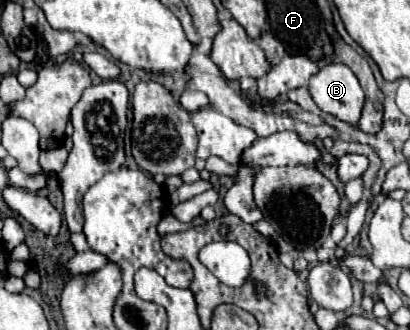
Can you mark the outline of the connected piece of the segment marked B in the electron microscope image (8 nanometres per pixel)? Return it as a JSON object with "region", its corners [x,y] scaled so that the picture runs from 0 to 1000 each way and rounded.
{"region":[[[802,194],[802,206],[783,206],[754,242],[754,279],[788,339],[871,382],[885,321],[885,273],[841,194]]]}

